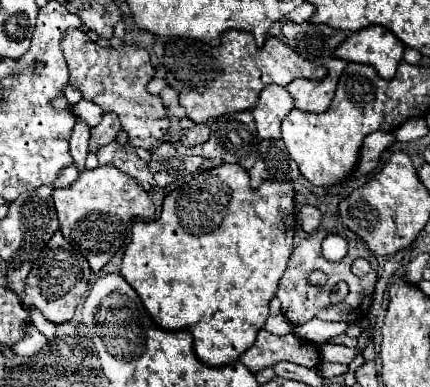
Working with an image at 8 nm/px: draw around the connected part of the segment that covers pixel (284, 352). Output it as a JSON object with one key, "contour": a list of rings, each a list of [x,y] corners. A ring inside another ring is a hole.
{"contour":[[[265,329],[257,333],[257,341],[247,349],[239,361],[251,369],[259,371],[263,367],[273,367],[277,361],[291,361],[303,367],[313,367],[319,361],[319,351],[311,341],[301,341],[293,335],[277,337]]]}

